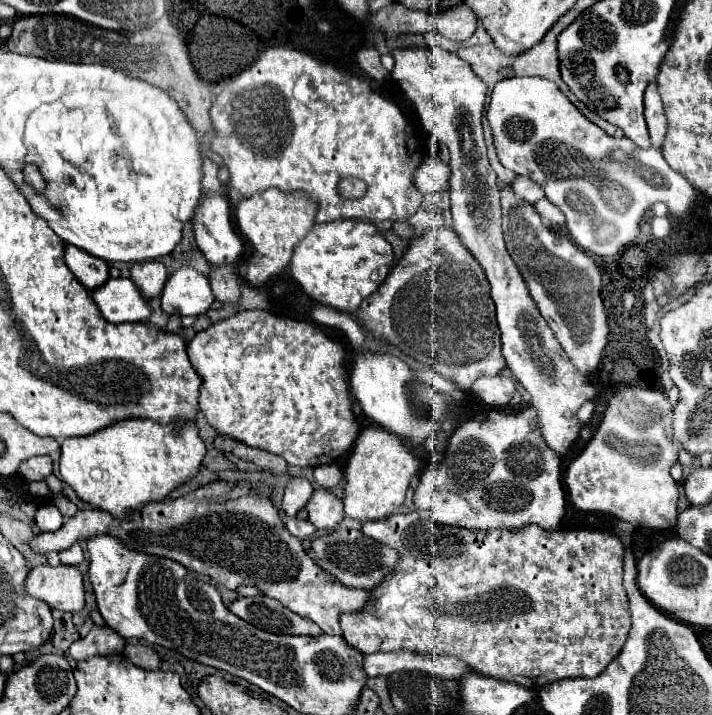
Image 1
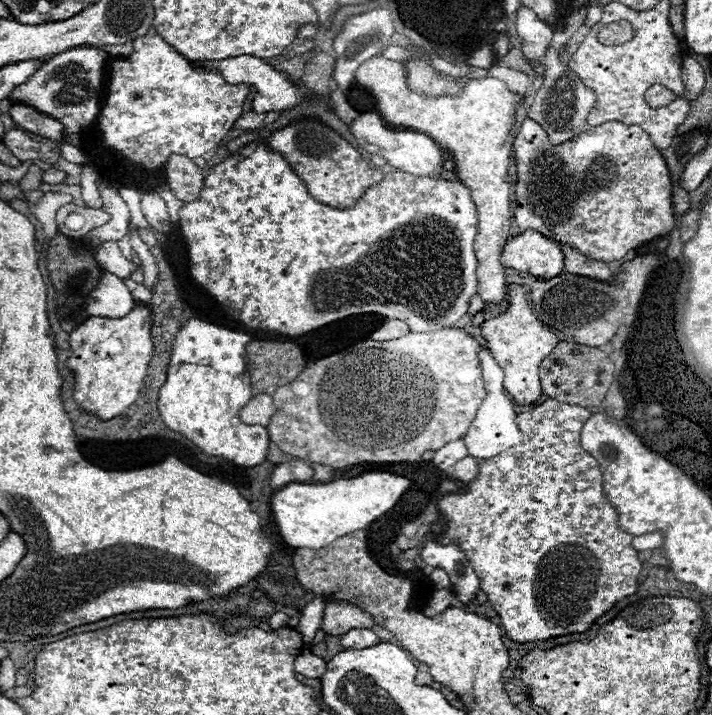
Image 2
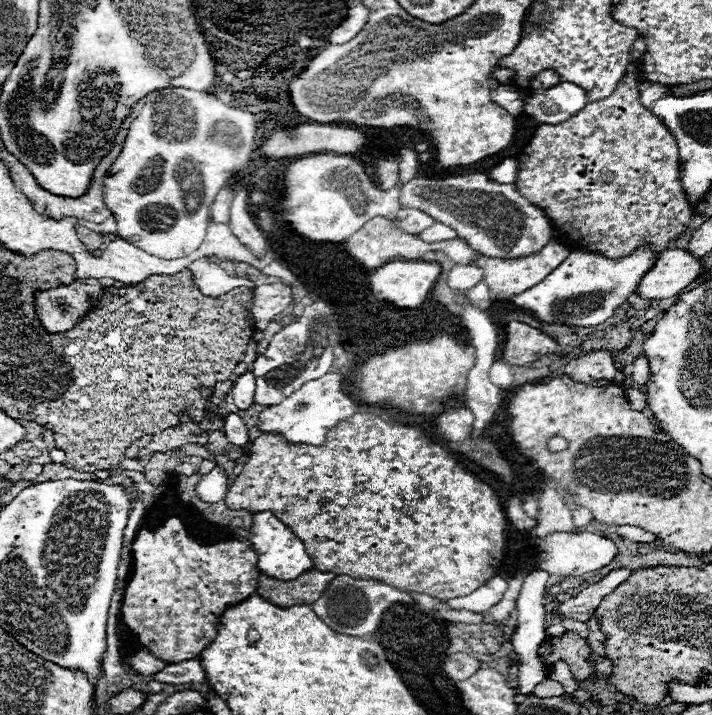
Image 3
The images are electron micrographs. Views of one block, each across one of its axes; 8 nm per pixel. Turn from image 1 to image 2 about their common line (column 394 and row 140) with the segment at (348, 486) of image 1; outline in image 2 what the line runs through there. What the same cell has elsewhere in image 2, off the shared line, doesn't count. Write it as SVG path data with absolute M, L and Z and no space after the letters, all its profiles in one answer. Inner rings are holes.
M384 56L366 60L356 70L354 80L374 94L380 116L388 122L388 126L424 130L424 134L440 142L444 150L452 152L458 178L470 188L478 212L478 234L474 240L478 256L478 294L484 304L502 304L506 300L508 284L500 254L506 246L512 224L508 162L512 152L510 126L514 122L518 96L514 96L502 80L490 76L466 78L458 96L420 96L408 88L404 62L394 62Z

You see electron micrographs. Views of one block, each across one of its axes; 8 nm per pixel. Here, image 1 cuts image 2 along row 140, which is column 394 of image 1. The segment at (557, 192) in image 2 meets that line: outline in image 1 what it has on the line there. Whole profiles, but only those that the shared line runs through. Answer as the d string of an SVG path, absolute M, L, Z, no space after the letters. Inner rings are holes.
M414 510L408 514L392 514L384 520L364 522L362 532L380 544L388 544L400 556L394 566L394 572L390 572L376 588L370 590L368 604L354 614L340 616L342 636L346 636L346 642L352 648L360 650L362 654L398 652L398 650L410 650L410 652L426 654L426 656L450 654L450 656L460 658L476 674L490 676L490 678L504 680L504 682L512 682L514 676L524 676L528 680L516 680L516 684L522 684L524 688L530 688L530 690L540 690L546 684L552 684L552 682L564 680L564 678L594 678L594 676L598 676L616 658L616 654L622 650L622 646L626 642L626 636L630 630L630 610L628 610L626 590L622 586L624 546L614 532L604 532L604 530L548 532L534 524L530 524L528 528L518 528L516 532L512 532L508 528L496 528L496 530L488 530L488 532L470 532L464 528L436 524L436 520L426 520L426 514L422 514L420 510Z

